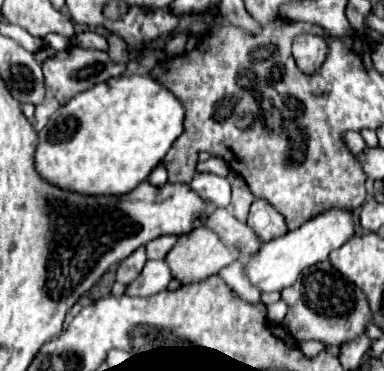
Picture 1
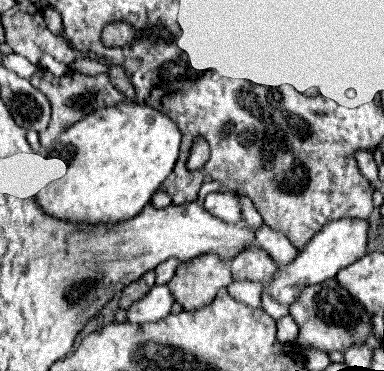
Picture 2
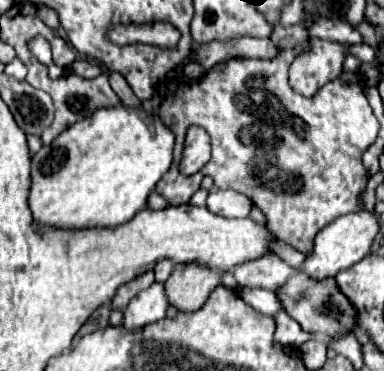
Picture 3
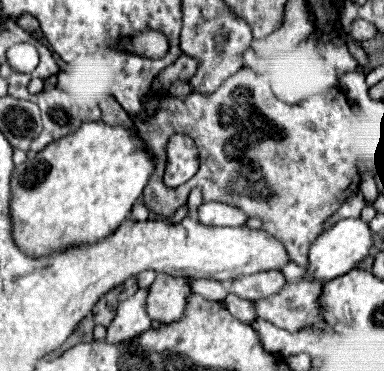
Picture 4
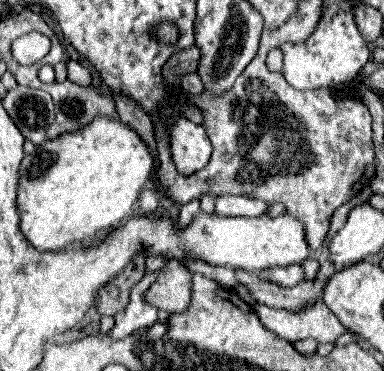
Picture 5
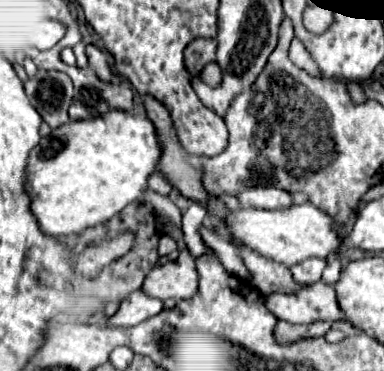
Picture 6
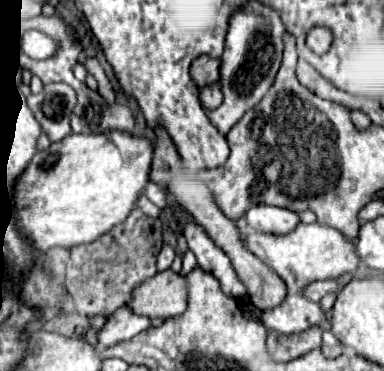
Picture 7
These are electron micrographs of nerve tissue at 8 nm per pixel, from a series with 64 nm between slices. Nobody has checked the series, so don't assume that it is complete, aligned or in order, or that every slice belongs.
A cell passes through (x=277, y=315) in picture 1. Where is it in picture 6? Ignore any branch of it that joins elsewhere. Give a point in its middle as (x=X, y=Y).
(x=317, y=304)

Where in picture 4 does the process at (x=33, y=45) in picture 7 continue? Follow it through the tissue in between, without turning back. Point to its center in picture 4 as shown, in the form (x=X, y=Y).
(x=24, y=57)

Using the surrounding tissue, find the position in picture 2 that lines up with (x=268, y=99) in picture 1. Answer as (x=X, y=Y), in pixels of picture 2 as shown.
(x=271, y=118)

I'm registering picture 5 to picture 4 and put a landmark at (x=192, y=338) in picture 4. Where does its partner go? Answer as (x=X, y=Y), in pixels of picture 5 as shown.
(x=204, y=328)

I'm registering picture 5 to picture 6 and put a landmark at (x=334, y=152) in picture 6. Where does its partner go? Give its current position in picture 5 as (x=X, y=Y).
(x=316, y=160)

